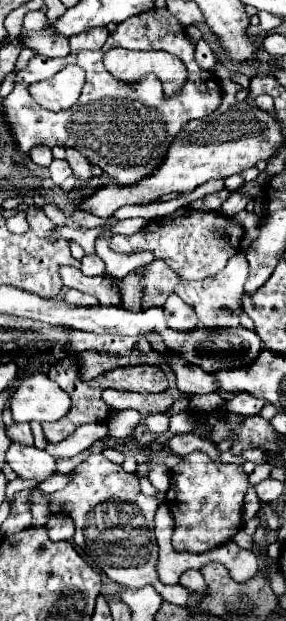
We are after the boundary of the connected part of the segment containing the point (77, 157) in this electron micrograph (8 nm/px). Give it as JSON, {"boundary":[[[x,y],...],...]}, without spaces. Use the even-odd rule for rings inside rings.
{"boundary":[[[67,148],[67,158],[65,160],[69,162],[69,166],[73,170],[73,176],[79,182],[83,182],[83,186],[87,186],[87,180],[93,176],[91,174],[91,164],[87,162],[87,158],[81,152],[77,152],[75,148]]]}

